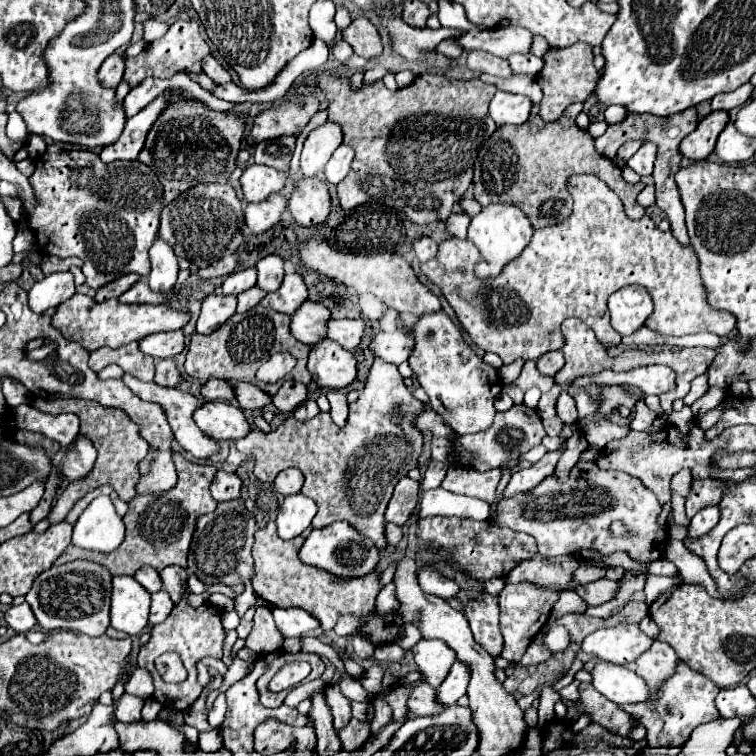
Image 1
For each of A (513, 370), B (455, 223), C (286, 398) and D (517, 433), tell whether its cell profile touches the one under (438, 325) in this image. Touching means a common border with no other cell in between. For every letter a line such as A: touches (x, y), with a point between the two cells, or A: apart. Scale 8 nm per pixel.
A: touches (500, 377)
B: apart
C: apart
D: touches (482, 430)

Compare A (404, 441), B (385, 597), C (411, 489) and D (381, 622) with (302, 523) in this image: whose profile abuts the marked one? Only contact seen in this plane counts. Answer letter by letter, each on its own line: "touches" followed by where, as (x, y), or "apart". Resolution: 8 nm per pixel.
A: touches (314, 503)
B: apart
C: apart
D: touches (281, 537)

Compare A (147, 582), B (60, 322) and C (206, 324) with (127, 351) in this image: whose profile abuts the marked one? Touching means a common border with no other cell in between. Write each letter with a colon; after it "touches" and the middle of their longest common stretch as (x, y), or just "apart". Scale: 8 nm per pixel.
A: apart
B: touches (113, 347)
C: apart

